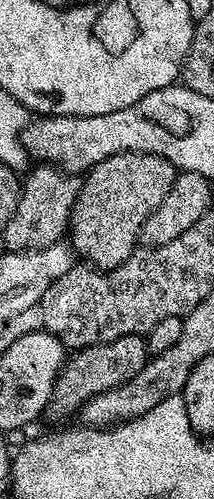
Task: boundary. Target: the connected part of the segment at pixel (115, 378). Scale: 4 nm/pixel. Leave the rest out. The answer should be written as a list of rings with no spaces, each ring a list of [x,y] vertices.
[[[124,335],[103,345],[89,345],[87,349],[77,350],[58,372],[50,396],[49,412],[54,412],[58,417],[66,417],[73,409],[74,412],[81,410],[91,397],[131,381],[143,369],[147,360],[146,338],[142,335]]]

